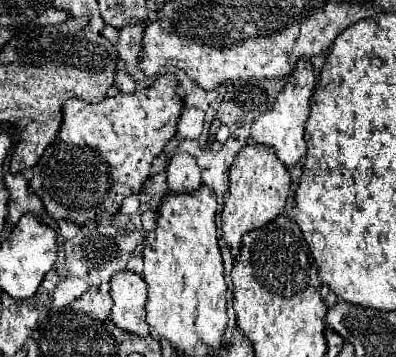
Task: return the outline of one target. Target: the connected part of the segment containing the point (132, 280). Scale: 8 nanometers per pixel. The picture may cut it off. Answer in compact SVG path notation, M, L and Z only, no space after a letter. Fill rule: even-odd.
M118 272L110 280L110 296L114 300L112 306L112 322L134 334L134 336L148 336L146 324L146 284L134 272Z

